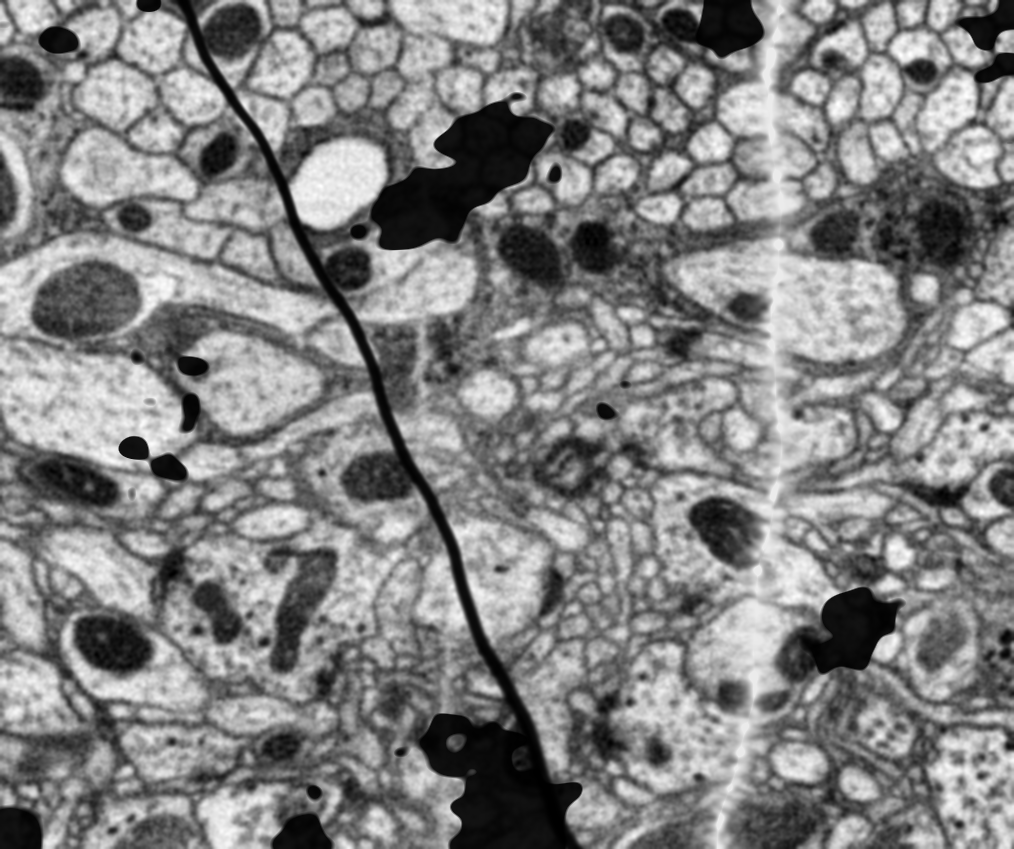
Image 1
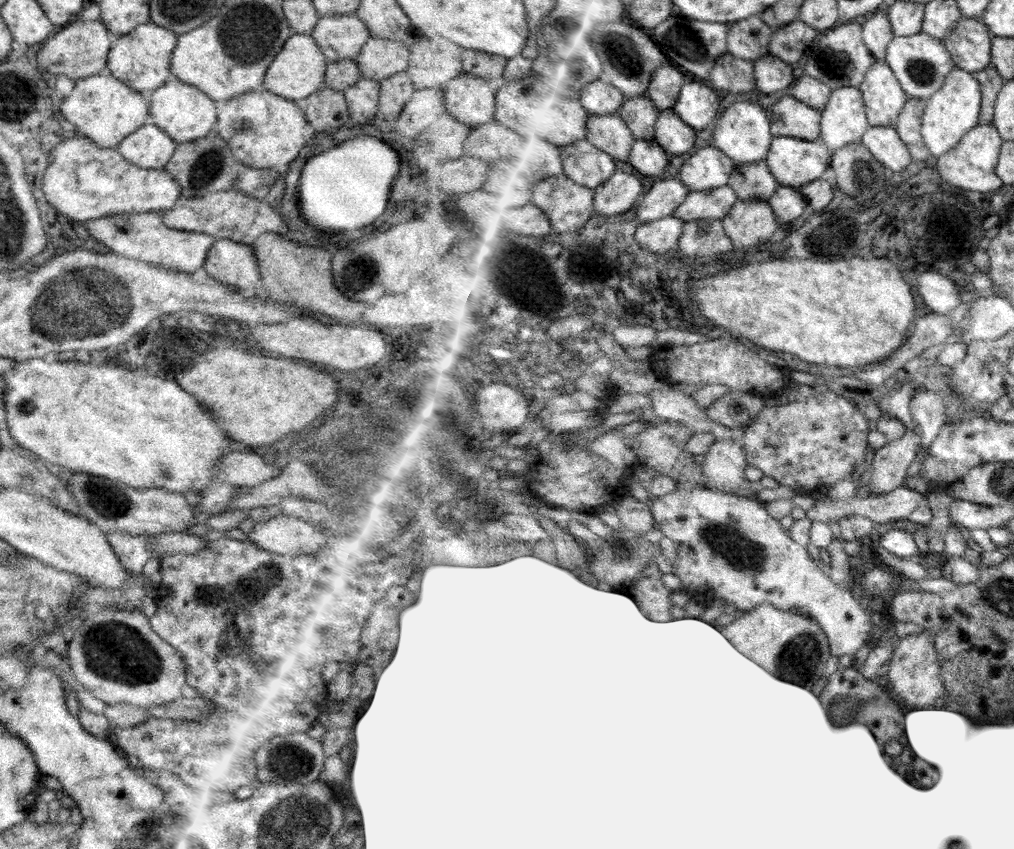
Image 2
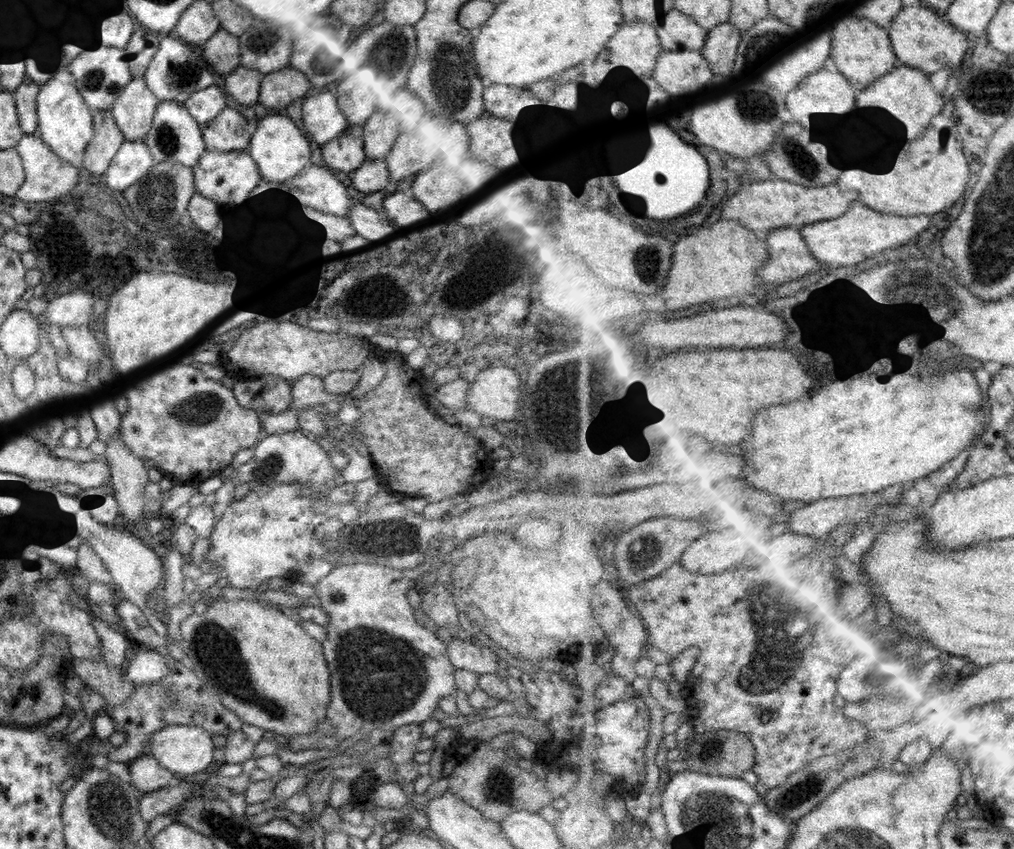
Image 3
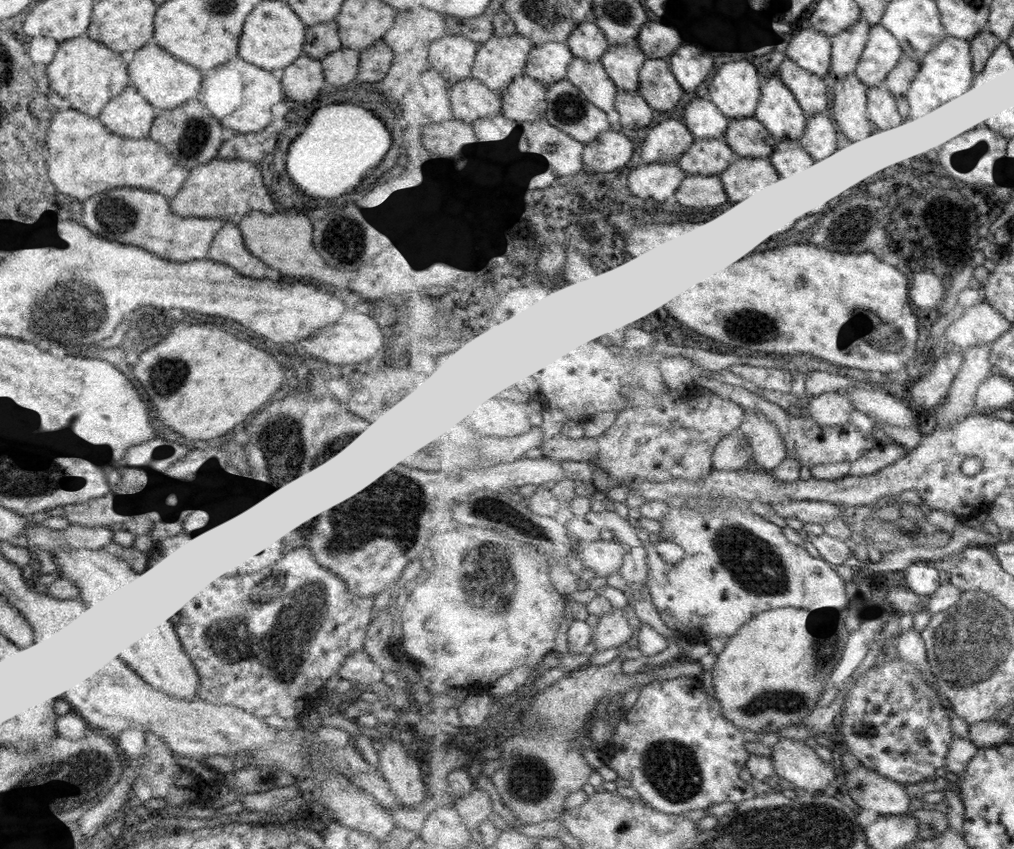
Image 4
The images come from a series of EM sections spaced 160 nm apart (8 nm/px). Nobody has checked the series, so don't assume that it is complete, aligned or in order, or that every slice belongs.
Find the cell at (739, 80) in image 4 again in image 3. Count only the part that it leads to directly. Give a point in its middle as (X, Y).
(281, 152)

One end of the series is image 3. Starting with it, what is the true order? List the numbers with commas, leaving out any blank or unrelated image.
3, 2, 1, 4

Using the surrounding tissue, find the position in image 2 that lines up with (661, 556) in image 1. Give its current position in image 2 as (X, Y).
(664, 569)

